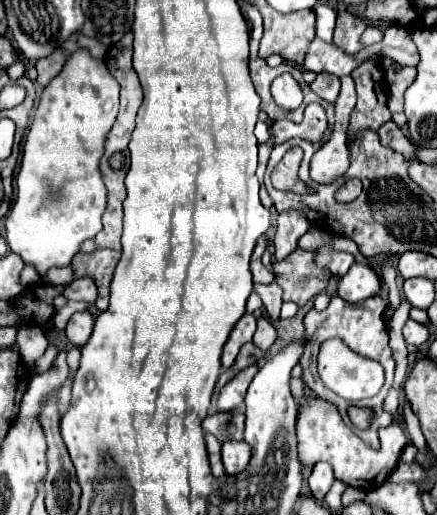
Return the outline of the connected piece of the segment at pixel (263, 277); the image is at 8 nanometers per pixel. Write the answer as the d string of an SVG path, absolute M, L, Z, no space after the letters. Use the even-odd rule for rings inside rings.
M261 237L255 245L255 251L253 251L253 257L251 257L251 273L253 273L253 283L269 285L273 281L273 271L269 271L267 267L261 265L263 251L265 251L265 237Z

